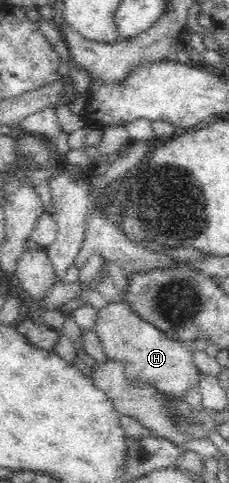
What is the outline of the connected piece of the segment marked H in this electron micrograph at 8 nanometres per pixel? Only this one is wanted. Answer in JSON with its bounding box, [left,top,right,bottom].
[94,302,199,396]

